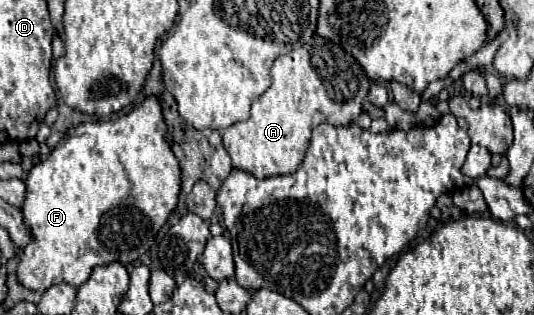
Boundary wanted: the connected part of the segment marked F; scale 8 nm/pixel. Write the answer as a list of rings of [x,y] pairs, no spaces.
[[[155,95],[145,97],[141,107],[115,121],[81,123],[65,133],[59,147],[35,165],[27,177],[27,195],[23,219],[31,231],[31,243],[23,249],[17,265],[17,279],[33,291],[45,291],[55,283],[81,287],[91,269],[119,261],[123,265],[139,259],[153,243],[157,231],[165,225],[181,193],[179,159],[167,143],[167,125]]]

